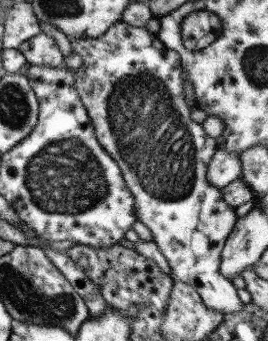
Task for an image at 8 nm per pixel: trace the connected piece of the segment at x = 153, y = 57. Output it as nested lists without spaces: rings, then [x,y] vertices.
[[[118,21],[115,25],[108,28],[104,34],[94,39],[74,39],[70,44],[71,52],[82,58],[82,64],[78,72],[75,73],[75,86],[84,104],[84,108],[86,108],[88,112],[88,117],[94,127],[96,138],[98,138],[99,143],[105,148],[105,151],[119,164],[126,188],[134,195],[139,220],[151,230],[154,242],[170,263],[171,272],[176,276],[176,279],[184,281],[196,288],[203,303],[208,308],[222,312],[224,316],[226,314],[232,314],[232,312],[240,312],[245,307],[245,304],[240,301],[240,297],[238,297],[236,293],[237,289],[232,285],[232,281],[219,271],[222,249],[224,248],[226,239],[234,230],[238,216],[235,213],[235,209],[232,209],[223,199],[222,191],[216,187],[212,187],[212,185],[208,183],[208,179],[206,179],[206,172],[208,172],[207,166],[218,149],[219,140],[206,135],[202,125],[192,121],[191,110],[186,104],[186,95],[184,94],[184,82],[181,76],[183,69],[180,56],[170,48],[166,49],[164,43],[158,39],[157,34],[151,33],[145,26],[134,26],[124,21]]]

